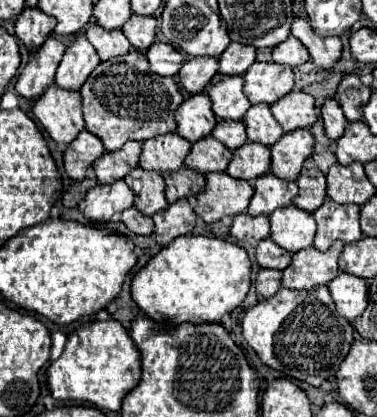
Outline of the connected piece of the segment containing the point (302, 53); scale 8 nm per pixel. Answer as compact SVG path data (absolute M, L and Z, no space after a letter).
M289 36L287 42L281 42L271 52L273 52L273 62L289 66L289 68L295 68L295 66L299 66L299 64L309 60L307 48L295 36Z

